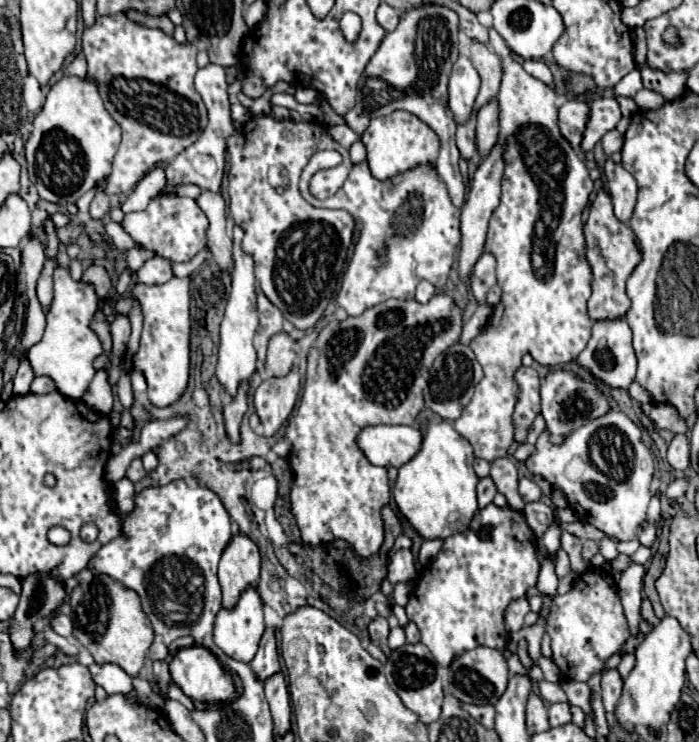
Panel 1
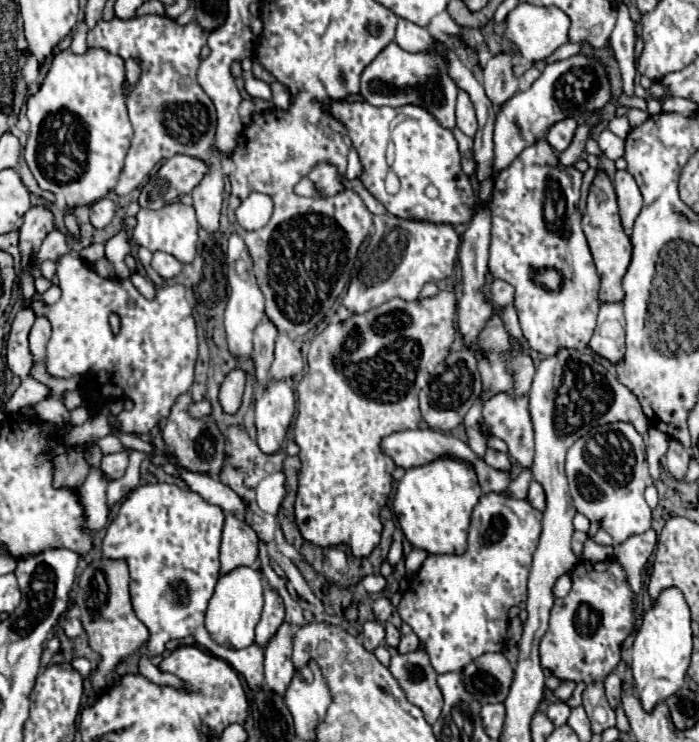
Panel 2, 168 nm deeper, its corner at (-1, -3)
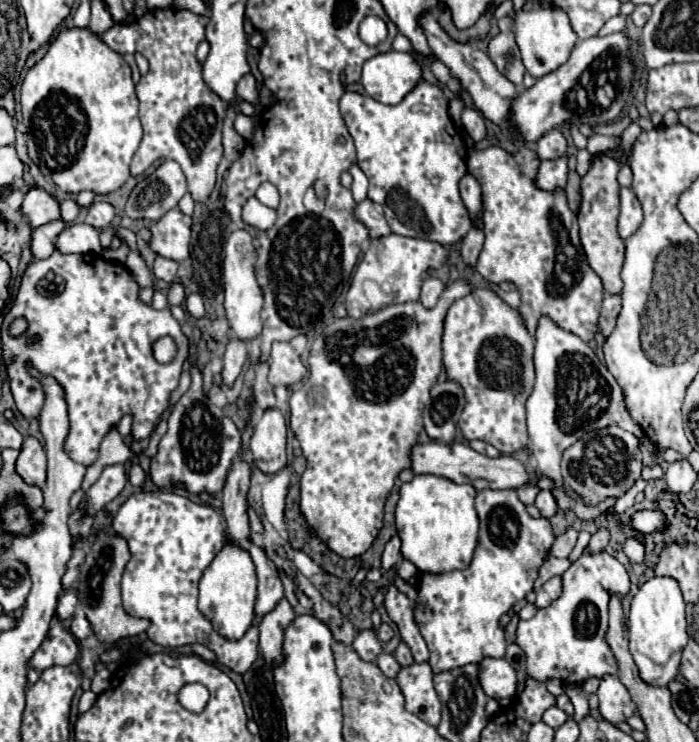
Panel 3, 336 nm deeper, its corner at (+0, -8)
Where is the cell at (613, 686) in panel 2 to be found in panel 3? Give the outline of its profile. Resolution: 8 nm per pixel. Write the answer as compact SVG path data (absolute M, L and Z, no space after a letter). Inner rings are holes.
M615 675L601 677L597 697L599 697L599 711L609 723L623 723L629 715L637 713L637 707L631 701L629 691Z

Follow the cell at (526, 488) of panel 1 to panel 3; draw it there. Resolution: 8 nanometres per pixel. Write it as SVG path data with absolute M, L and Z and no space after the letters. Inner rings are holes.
M539 491L539 495L537 495L537 499L535 499L535 507L541 511L541 515L543 517L553 517L555 513L557 513L557 503L555 503L555 499L553 499L553 493L551 491Z

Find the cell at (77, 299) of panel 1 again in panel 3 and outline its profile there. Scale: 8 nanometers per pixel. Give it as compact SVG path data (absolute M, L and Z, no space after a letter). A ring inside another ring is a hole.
M53 251L53 255L49 259L37 259L27 267L21 287L19 287L19 293L13 301L13 307L9 309L9 313L3 319L1 339L3 339L3 357L7 363L9 381L11 381L11 393L15 397L17 409L19 409L19 413L23 413L23 417L38 418L45 399L44 393L40 392L40 383L27 371L27 362L31 363L37 371L53 375L65 387L65 399L69 403L69 421L71 421L71 429L69 429L69 435L65 441L65 451L69 453L69 457L73 461L77 461L85 467L95 463L95 459L99 455L101 439L105 437L107 429L115 427L125 413L131 413L135 417L131 433L137 441L147 439L151 435L163 409L169 403L169 395L179 385L179 377L183 373L183 363L189 355L189 339L181 331L179 321L173 317L173 313L169 309L157 311L139 301L139 287L133 281L127 267L123 267L119 263L105 261L99 255L61 255L59 251ZM49 271L53 271L55 275L65 279L65 291L53 299L39 295L39 291L35 289L35 285ZM19 317L27 319L29 327L23 335L11 337L9 325ZM33 335L39 337L37 343L31 343ZM167 335L175 339L177 355L171 363L163 365L153 357L153 343Z

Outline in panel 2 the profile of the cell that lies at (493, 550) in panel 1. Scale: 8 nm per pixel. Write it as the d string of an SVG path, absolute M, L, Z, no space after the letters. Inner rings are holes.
M494 492L494 494L482 494L476 508L474 508L474 514L472 514L472 526L470 526L470 540L468 540L468 550L462 554L462 556L452 556L452 554L432 554L424 560L422 568L418 570L416 574L416 580L420 584L420 588L408 588L398 604L398 614L402 616L402 620L406 624L412 626L412 630L418 634L418 638L424 642L426 646L426 652L430 656L430 662L434 666L434 670L438 674L444 674L444 672L460 672L464 670L474 658L486 654L486 652L502 652L504 650L504 644L506 644L506 628L508 628L508 610L512 606L518 606L520 602L526 600L526 580L528 580L528 572L530 572L530 564L532 564L532 554L538 546L538 538L540 538L540 532L542 532L542 512L534 510L530 506L528 500L518 500L518 498L512 498L512 496L506 496L502 492Z

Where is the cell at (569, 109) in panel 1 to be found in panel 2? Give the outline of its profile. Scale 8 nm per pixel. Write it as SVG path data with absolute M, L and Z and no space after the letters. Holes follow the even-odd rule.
M566 118L562 122L556 122L548 134L546 134L546 142L550 142L550 146L556 150L556 152L564 152L570 142L572 142L572 136L574 136L574 130L576 130L576 120L574 118Z

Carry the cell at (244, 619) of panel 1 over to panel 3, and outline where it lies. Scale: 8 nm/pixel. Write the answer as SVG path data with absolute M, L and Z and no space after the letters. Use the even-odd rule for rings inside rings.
M227 543L201 577L199 611L211 621L213 629L221 637L229 641L239 641L253 623L255 601L257 601L257 575L253 561L245 549Z

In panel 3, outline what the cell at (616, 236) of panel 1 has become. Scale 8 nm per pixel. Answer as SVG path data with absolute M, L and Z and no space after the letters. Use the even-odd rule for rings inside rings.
M609 155L593 157L591 169L581 179L581 209L579 209L579 235L581 245L587 255L591 269L601 277L603 289L607 295L621 293L621 267L625 259L625 243L617 233L617 217L619 217L619 183L617 183L619 163Z

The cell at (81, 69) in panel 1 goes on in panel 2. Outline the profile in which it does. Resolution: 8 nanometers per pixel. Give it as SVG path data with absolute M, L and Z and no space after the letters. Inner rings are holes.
M80 24L80 26L74 30L74 34L72 34L72 46L70 46L70 50L72 50L74 54L84 54L84 52L88 50L88 46L86 46L86 32L88 32L86 24Z

